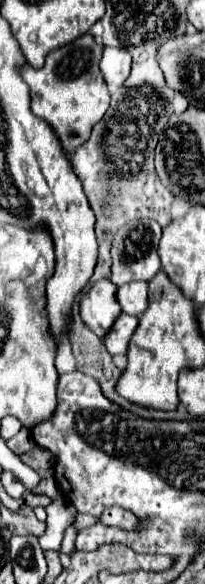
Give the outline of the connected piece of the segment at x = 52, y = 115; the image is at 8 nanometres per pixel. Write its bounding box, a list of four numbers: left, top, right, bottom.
[21,33,109,149]

